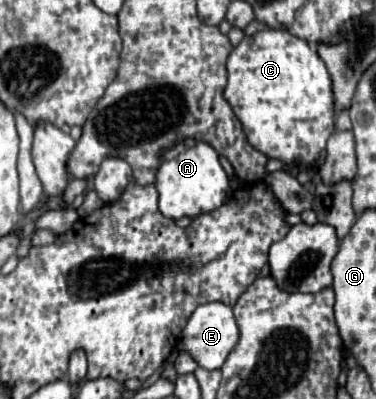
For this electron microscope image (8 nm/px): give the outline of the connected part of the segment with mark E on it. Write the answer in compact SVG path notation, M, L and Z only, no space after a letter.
M211 301L211 303L203 303L199 305L193 315L189 317L187 327L181 333L179 339L179 351L187 351L193 355L193 359L203 367L203 369L221 369L221 365L225 363L227 355L233 351L233 347L239 341L239 327L235 323L235 315L233 309L221 301Z

